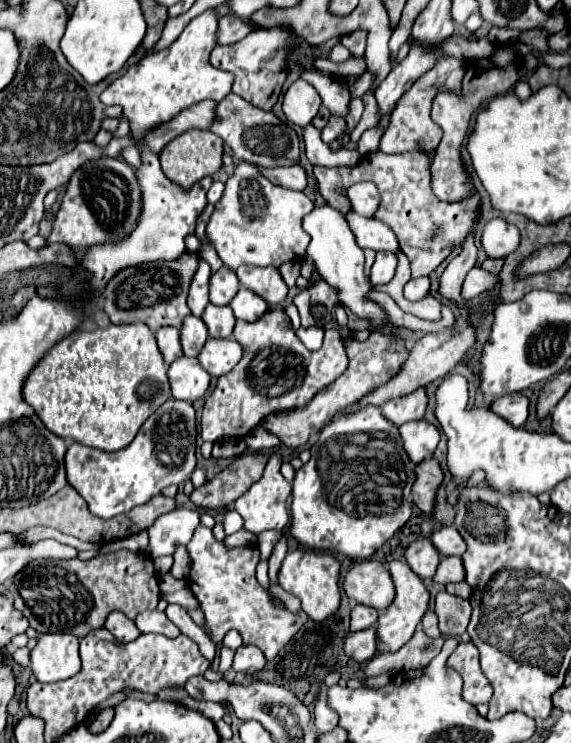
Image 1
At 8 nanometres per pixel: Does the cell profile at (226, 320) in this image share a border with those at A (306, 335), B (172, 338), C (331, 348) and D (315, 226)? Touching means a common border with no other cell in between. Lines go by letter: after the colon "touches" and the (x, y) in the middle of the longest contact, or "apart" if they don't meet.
A: apart
B: apart
C: touches (233, 328)
D: apart

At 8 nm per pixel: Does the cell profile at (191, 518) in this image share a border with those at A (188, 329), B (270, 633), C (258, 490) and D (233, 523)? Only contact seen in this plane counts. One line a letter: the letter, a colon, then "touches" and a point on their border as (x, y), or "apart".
A: apart
B: touches (193, 535)
C: apart
D: apart

